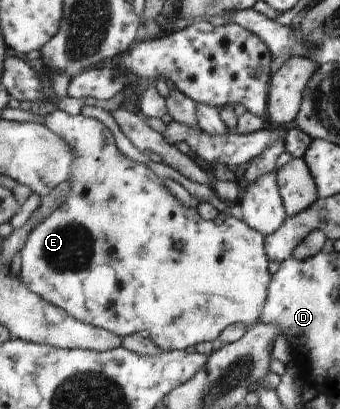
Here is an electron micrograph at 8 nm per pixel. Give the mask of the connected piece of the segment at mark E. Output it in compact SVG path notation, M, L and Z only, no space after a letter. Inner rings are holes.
M58 109L44 116L44 125L70 145L70 149L74 153L74 162L73 165L70 165L68 193L66 193L62 205L32 229L24 247L20 250L22 260L19 272L20 279L28 289L41 295L50 302L50 305L65 309L66 313L69 313L70 317L74 317L76 321L106 329L106 331L119 335L123 339L132 334L148 331L149 338L154 342L154 345L160 347L164 352L188 350L188 347L194 347L198 343L212 342L229 325L235 323L246 325L252 321L252 325L254 325L256 321L260 321L262 308L265 307L264 299L268 299L269 283L272 276L268 270L266 253L264 253L265 237L262 237L262 233L258 233L246 225L244 220L238 220L231 215L228 215L221 225L215 225L212 220L202 219L197 207L182 205L182 202L178 201L173 193L170 193L164 180L158 177L156 172L150 170L144 163L132 160L122 154L114 143L110 129L95 118L89 118L82 114L73 116ZM177 243L182 243L182 249L176 248Z

